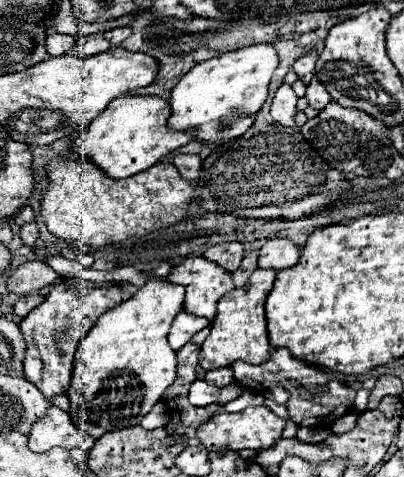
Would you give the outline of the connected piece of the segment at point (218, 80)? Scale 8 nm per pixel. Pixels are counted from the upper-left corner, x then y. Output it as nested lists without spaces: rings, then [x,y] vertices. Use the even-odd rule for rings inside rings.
[[[269,42],[243,46],[235,52],[223,52],[195,64],[171,92],[169,102],[173,112],[169,118],[169,128],[195,128],[197,138],[207,142],[205,152],[213,150],[223,140],[245,134],[267,98],[267,88],[277,64],[277,52]]]

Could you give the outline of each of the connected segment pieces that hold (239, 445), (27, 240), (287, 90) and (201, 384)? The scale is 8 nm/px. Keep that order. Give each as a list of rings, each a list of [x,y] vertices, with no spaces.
[[[249,406],[237,414],[229,414],[229,412],[215,414],[211,420],[207,420],[199,426],[197,438],[205,446],[207,452],[221,452],[221,450],[235,450],[237,452],[243,448],[265,450],[281,438],[283,428],[285,428],[285,420],[275,416],[267,406]]]
[[[27,222],[23,228],[21,228],[21,240],[23,244],[33,244],[39,236],[39,230],[37,230],[37,224],[35,222]]]
[[[281,84],[275,92],[275,98],[271,102],[271,116],[275,122],[283,124],[283,126],[295,126],[293,116],[295,116],[295,104],[297,104],[297,94],[293,92],[293,88],[289,84]]]
[[[195,380],[189,388],[189,402],[193,406],[207,406],[217,402],[219,388],[213,388],[211,384],[205,384],[205,380]]]

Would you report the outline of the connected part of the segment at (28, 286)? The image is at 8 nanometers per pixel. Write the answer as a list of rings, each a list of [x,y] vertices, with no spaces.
[[[25,262],[21,266],[17,266],[9,278],[7,278],[7,290],[11,294],[31,294],[41,290],[43,286],[49,286],[53,282],[59,280],[59,274],[55,270],[51,270],[45,262]]]

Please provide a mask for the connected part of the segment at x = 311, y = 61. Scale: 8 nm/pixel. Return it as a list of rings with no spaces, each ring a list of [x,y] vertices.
[[[311,48],[307,54],[303,54],[301,58],[297,58],[295,64],[293,64],[295,74],[297,74],[299,80],[305,82],[305,84],[307,84],[307,82],[313,78],[313,74],[315,74],[315,58],[317,58],[317,50]]]

